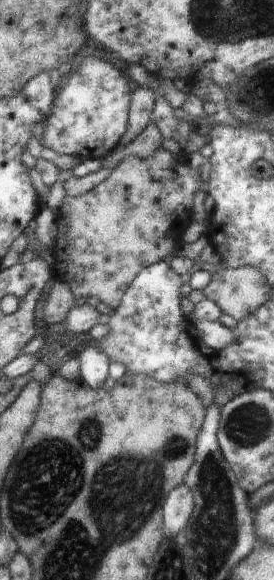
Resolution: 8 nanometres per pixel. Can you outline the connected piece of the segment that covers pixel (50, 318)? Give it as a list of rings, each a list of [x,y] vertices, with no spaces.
[[[57,279],[53,283],[49,297],[43,305],[43,318],[48,325],[62,323],[66,321],[70,310],[76,305],[76,298],[70,291],[67,283]]]

